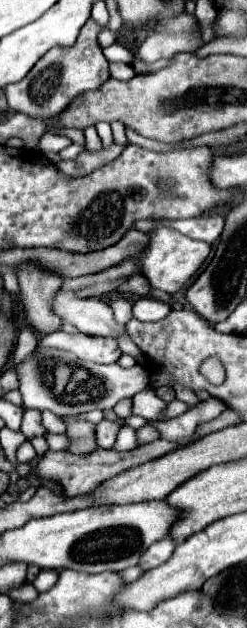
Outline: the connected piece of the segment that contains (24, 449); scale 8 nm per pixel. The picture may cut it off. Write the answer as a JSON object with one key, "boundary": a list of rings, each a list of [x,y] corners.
{"boundary":[[[29,440],[21,444],[16,451],[16,458],[19,463],[28,463],[36,457],[37,453]]]}

